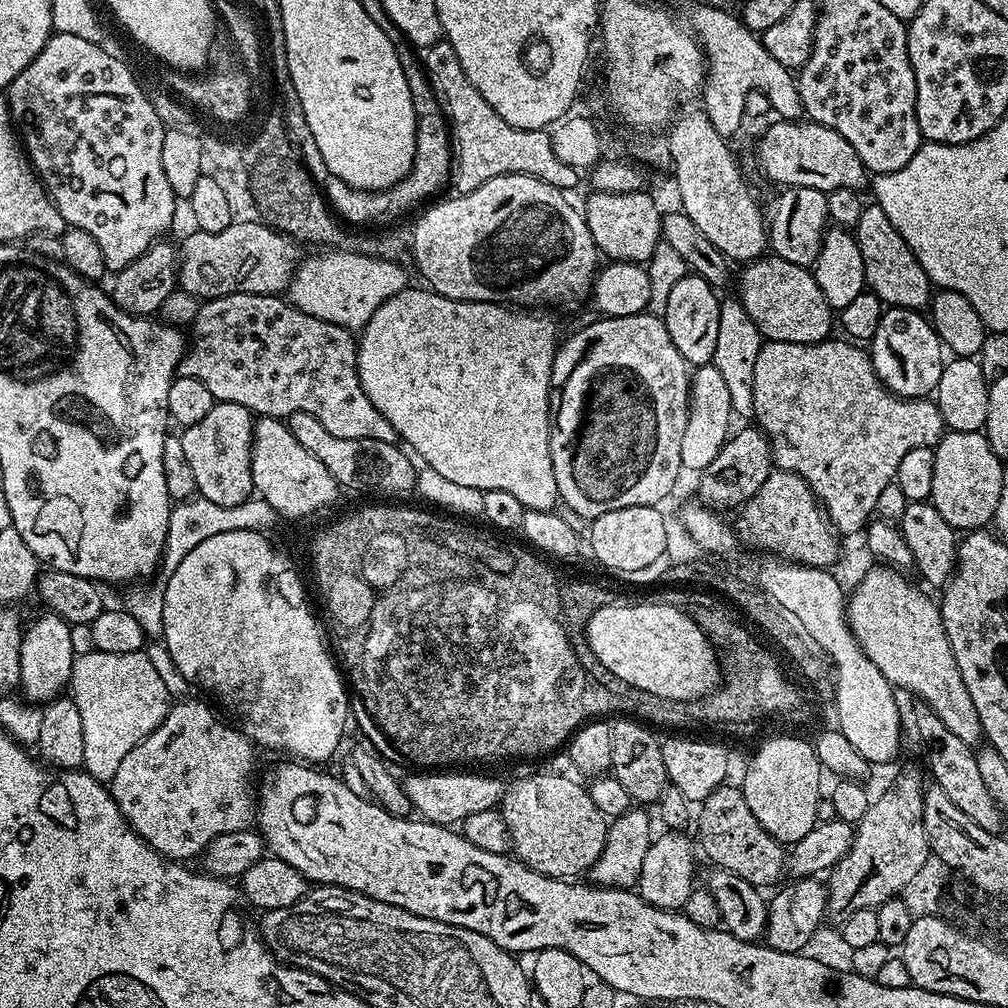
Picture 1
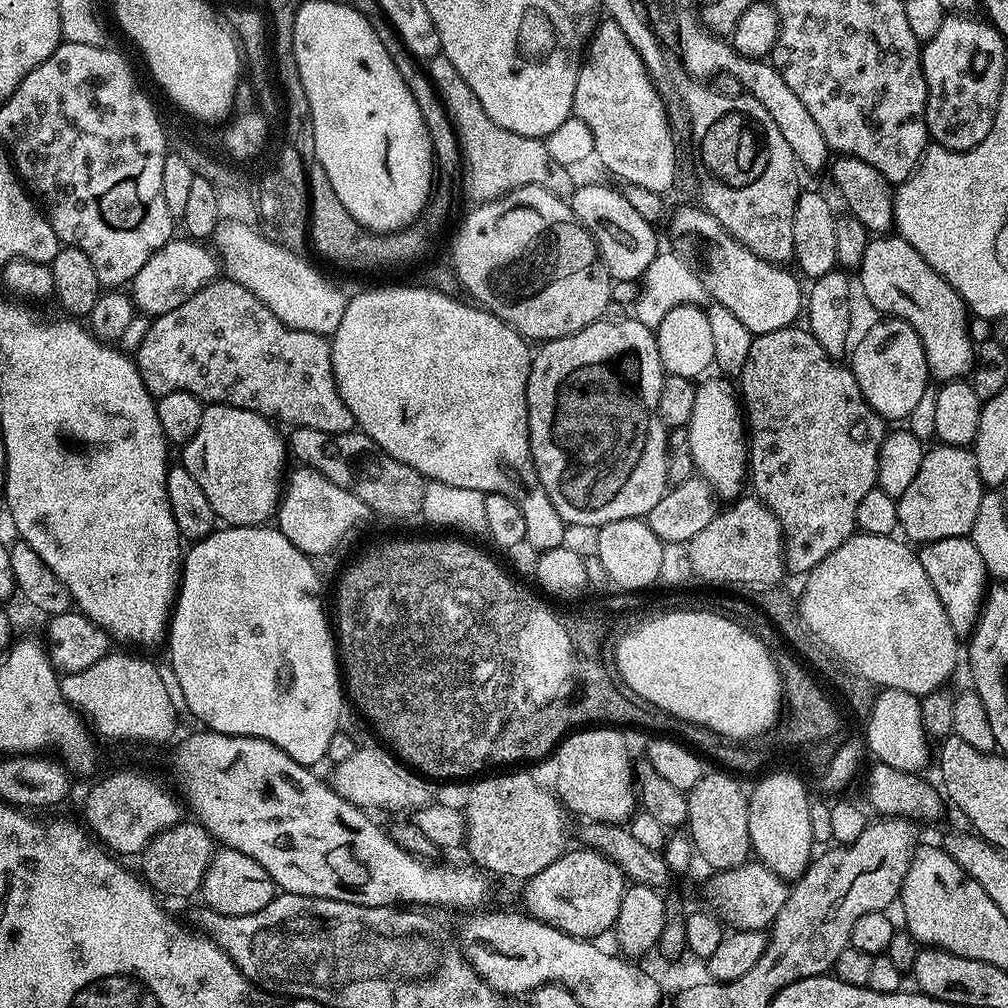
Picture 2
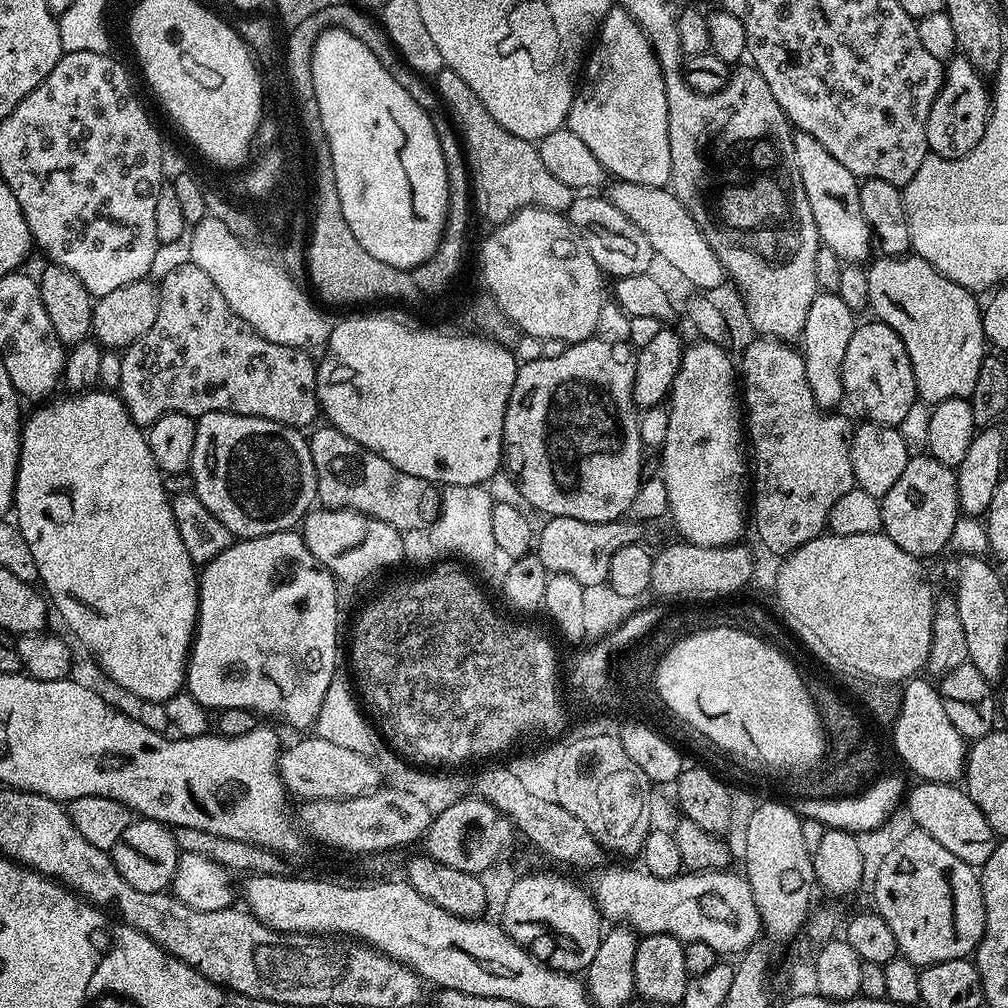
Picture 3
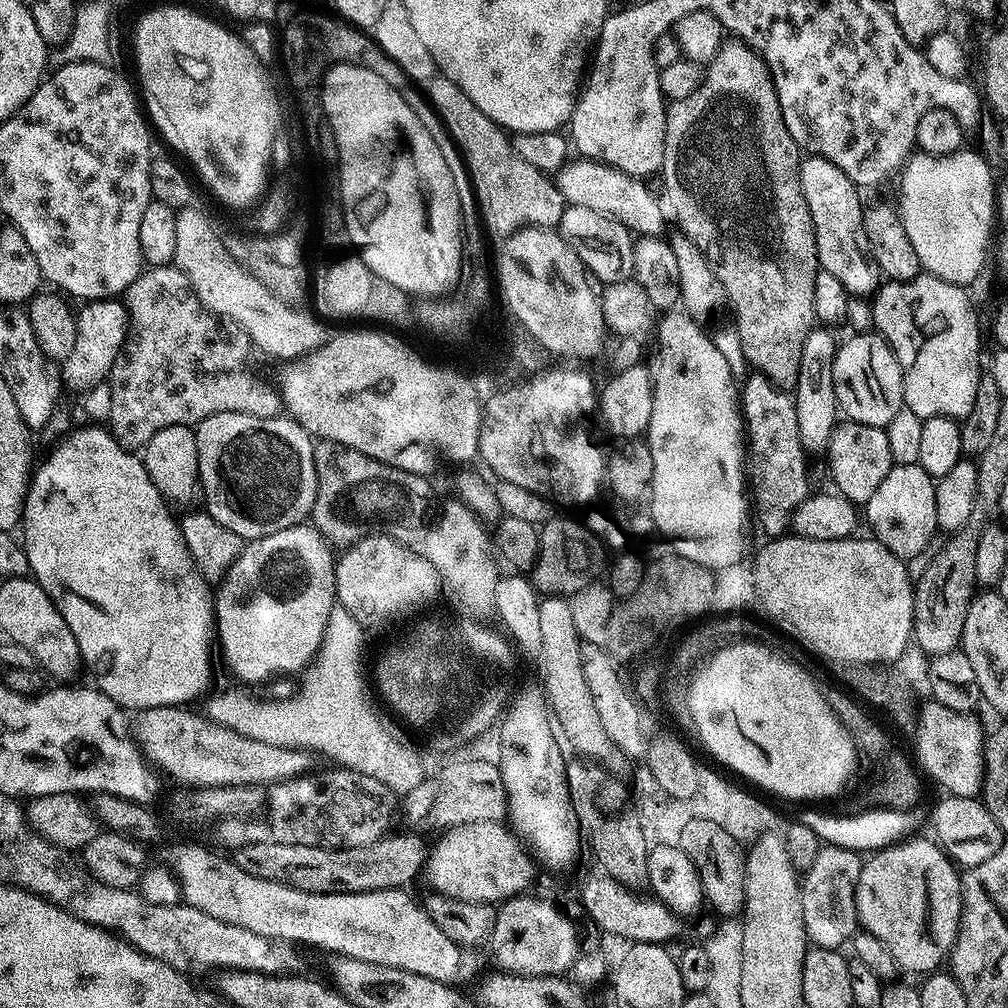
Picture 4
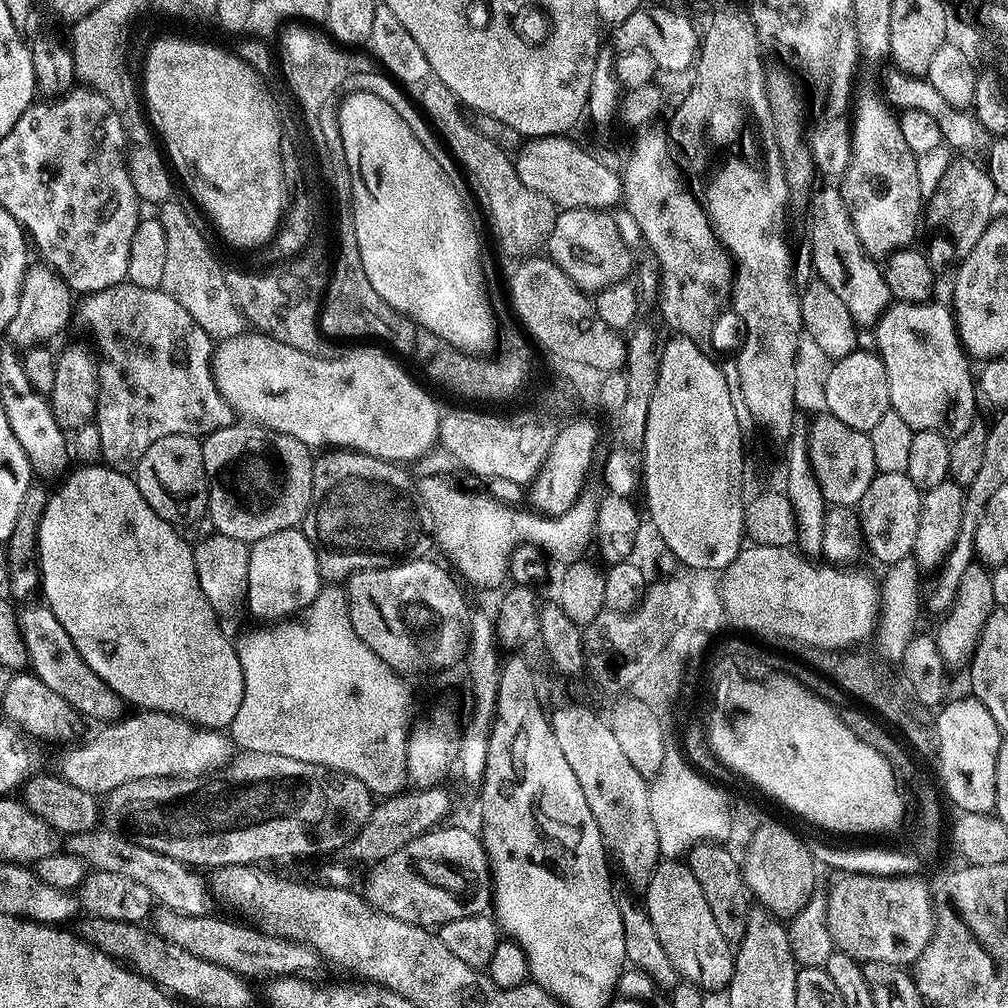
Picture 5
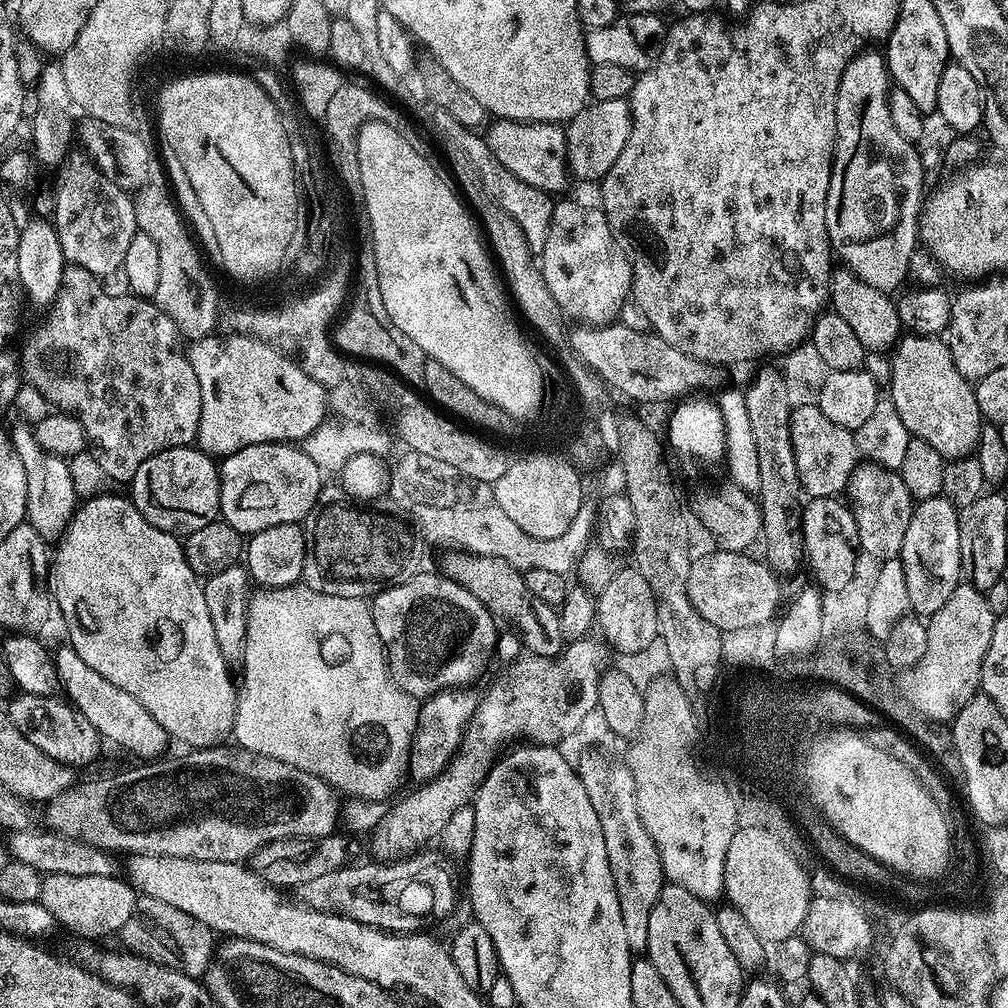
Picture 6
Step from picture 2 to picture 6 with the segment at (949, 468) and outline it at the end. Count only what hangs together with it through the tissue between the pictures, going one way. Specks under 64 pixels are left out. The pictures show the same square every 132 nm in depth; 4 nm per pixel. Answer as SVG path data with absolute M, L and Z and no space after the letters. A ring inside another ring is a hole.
M871 462L858 467L853 467L847 477L846 500L856 519L859 547L870 553L876 562L899 557L914 507L910 490L906 490L906 482L902 482L899 471Z

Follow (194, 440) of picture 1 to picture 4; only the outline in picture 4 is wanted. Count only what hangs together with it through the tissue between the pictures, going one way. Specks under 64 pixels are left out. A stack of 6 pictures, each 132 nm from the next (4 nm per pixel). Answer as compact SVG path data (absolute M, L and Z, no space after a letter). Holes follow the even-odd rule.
M247 410L215 412L201 424L195 425L198 442L198 470L202 500L206 510L226 530L234 530L245 542L286 530L305 523L311 517L316 501L316 467L314 466L313 437L298 421L281 414L262 418Z

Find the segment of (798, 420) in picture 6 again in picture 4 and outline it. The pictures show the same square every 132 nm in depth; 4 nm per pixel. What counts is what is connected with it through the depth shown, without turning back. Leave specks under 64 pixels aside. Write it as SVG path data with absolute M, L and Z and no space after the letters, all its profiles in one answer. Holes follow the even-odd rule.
M840 422L833 428L826 449L827 456L828 472L836 483L833 484L835 491L857 506L867 505L894 463L885 429L851 422Z

